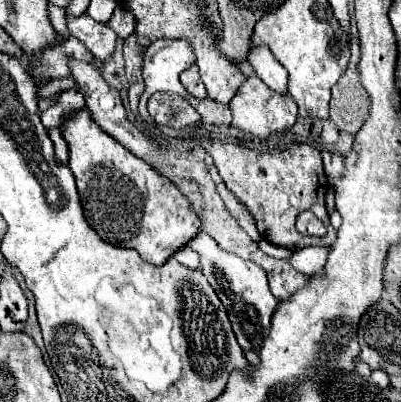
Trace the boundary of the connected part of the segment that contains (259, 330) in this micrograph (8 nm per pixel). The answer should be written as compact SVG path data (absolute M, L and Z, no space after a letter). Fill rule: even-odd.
M199 232L195 236L195 240L189 242L189 246L199 254L199 262L201 262L201 272L205 274L205 278L209 280L209 284L215 288L217 296L221 298L223 306L227 308L229 320L233 324L233 330L237 334L237 342L241 344L243 350L249 348L259 348L263 344L265 334L269 332L269 320L271 314L275 312L279 300L271 294L269 284L267 284L267 272L251 262L251 260L243 260L241 256L223 250L209 234Z

